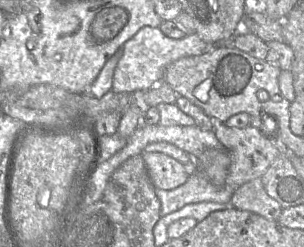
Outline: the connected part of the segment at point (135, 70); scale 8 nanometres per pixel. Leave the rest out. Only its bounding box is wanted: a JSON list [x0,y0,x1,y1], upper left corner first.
[112,27,209,93]

